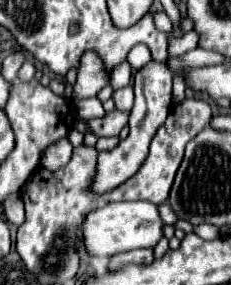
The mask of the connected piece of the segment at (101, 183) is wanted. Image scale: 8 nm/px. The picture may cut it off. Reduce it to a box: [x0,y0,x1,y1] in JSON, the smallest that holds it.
[89,60,173,198]

